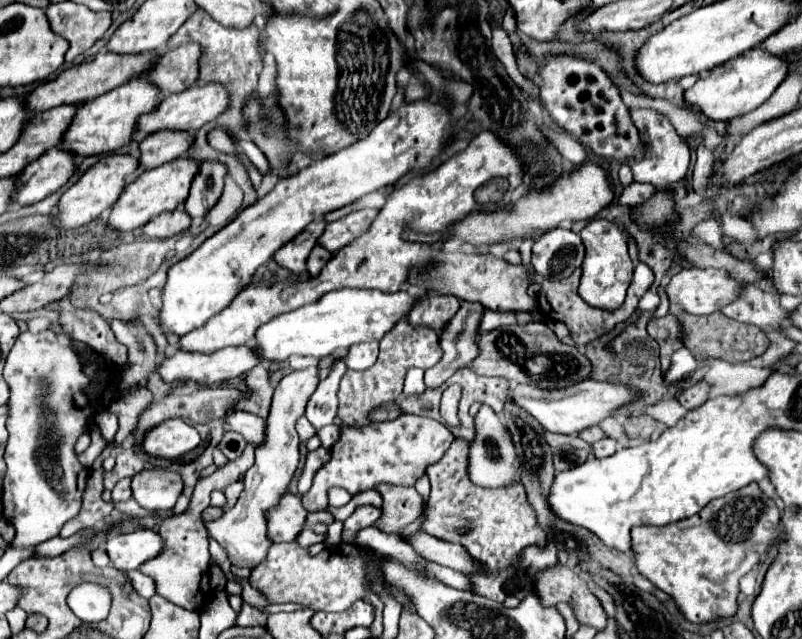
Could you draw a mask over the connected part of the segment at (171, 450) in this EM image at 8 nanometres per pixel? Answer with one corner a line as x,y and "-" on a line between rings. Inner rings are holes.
168,419
154,429
148,429
142,441
142,449
148,455
176,459
200,445
198,431
184,419

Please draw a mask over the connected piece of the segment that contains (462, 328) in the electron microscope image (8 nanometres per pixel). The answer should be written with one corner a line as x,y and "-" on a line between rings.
462,301
458,313
452,317
452,321
448,321
448,325
442,329
440,333
440,349
442,349
442,359
426,371
424,381
426,387
440,387
444,381
448,381
460,367
470,367
472,361
476,359
476,355
480,355
480,347
478,347
478,329
480,329
480,321
484,315
484,305
480,303
470,303
470,301

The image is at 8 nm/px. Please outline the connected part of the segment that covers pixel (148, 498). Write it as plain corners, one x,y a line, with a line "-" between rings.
144,469
132,477
132,497
148,511
172,509
182,489
182,477
166,469

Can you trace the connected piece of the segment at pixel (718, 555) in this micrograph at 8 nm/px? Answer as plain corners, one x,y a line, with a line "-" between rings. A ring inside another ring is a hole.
756,483
710,501
700,513
672,525
646,525
632,529
632,553
636,569
658,589
670,593
688,621
718,621
736,613
738,581
752,569
762,553
780,539
782,531
770,531
766,523
778,523
780,511
762,495

